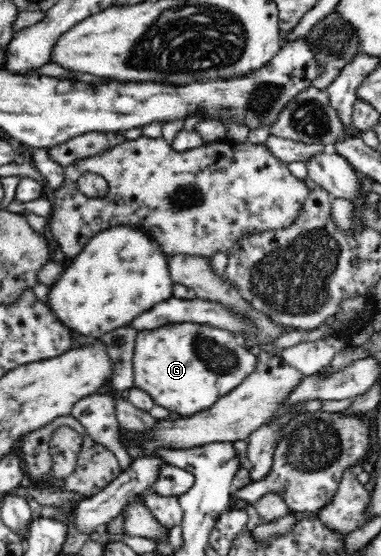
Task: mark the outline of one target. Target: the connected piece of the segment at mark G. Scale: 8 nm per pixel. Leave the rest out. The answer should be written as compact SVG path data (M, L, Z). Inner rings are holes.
M191 322L167 324L154 330L138 331L133 383L148 393L154 404L188 419L208 411L221 396L242 384L255 371L258 362L257 356L228 330Z

